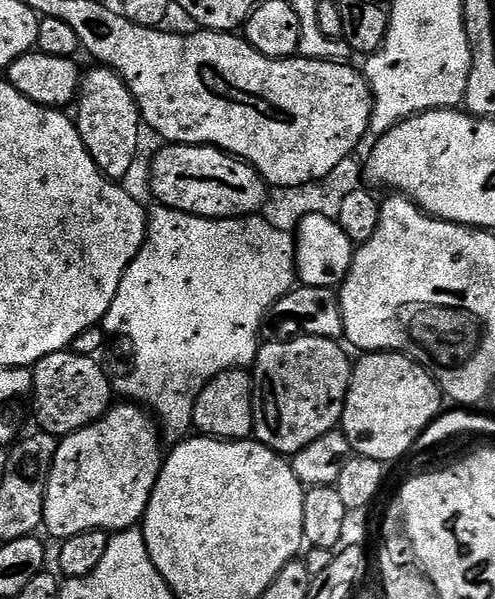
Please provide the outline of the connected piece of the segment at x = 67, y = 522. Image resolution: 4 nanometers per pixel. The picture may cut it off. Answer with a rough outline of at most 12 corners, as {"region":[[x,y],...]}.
{"region":[[141,405],[61,439],[44,499],[56,542],[144,519],[164,463]]}

